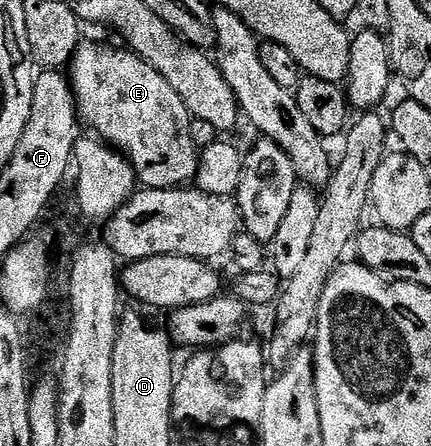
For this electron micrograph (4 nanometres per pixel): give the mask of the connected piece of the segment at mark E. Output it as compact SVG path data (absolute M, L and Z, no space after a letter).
M96 39L82 40L72 55L70 82L79 118L85 124L88 122L94 130L101 131L96 133L111 144L122 148L127 158L141 168L152 169L152 159L164 159L164 155L172 155L176 147L184 147L184 143L194 143L194 133L192 133L194 118L191 112L184 115L187 105L180 107L182 97L176 99L179 94L174 91L164 74L153 63L127 46L111 47L110 44L99 43Z

